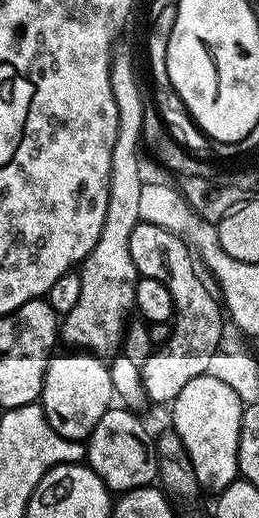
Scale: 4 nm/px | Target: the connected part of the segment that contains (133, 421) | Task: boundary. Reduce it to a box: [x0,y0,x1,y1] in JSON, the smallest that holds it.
[86,407,158,495]

